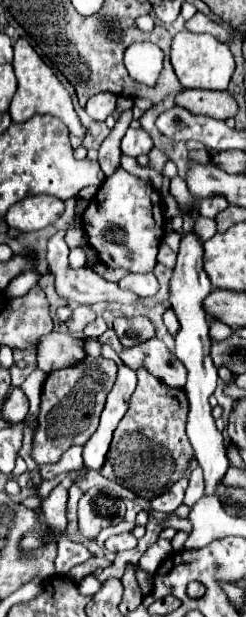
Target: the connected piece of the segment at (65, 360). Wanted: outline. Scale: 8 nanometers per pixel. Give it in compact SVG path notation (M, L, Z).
M51 332L37 342L37 366L43 372L73 366L83 358L83 340L73 338L69 332Z

